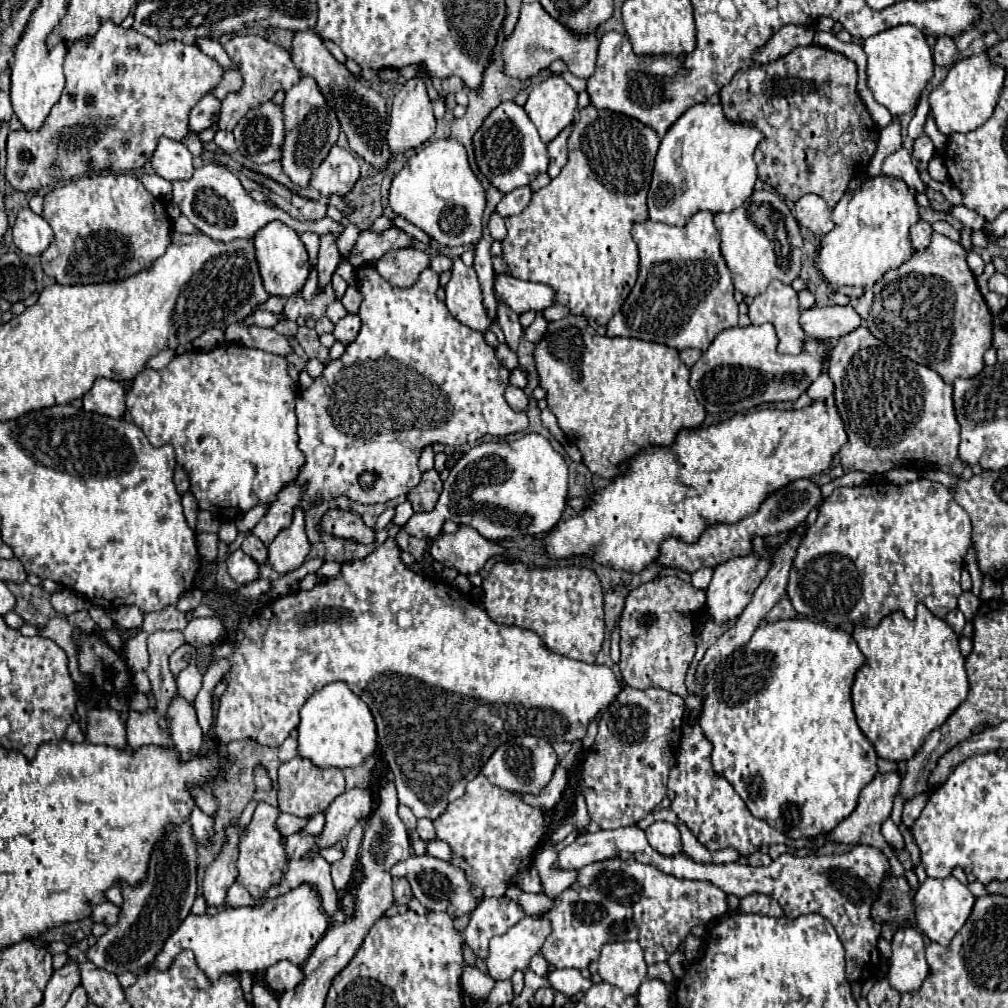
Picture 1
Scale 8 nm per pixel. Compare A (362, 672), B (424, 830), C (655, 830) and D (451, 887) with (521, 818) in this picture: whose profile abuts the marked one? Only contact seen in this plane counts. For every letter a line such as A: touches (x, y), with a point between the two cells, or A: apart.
A: touches (456, 798)
B: touches (434, 828)
C: apart
D: touches (465, 878)

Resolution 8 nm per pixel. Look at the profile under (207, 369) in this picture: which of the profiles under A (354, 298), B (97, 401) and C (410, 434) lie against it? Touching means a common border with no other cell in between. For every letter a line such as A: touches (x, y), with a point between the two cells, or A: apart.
A: apart
B: touches (124, 399)
C: touches (298, 447)

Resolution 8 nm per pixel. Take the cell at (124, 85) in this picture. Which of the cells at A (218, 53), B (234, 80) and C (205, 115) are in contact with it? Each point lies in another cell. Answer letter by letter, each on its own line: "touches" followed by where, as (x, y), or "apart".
A: touches (211, 57)
B: touches (219, 83)
C: touches (192, 108)

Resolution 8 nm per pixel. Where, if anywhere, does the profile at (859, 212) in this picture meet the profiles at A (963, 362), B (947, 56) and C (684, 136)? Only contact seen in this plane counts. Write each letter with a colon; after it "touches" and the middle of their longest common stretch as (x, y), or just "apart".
A: touches (883, 275)
B: apart
C: apart

